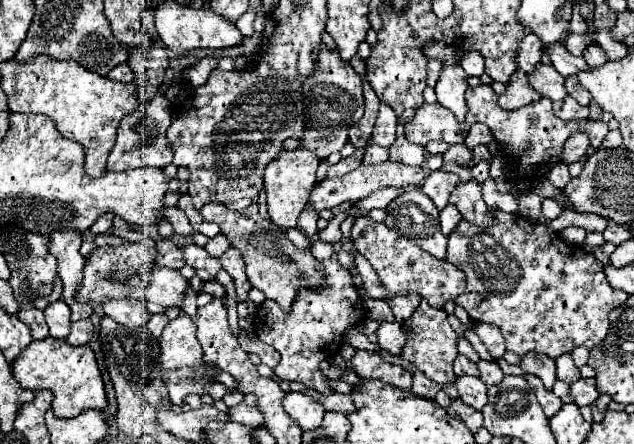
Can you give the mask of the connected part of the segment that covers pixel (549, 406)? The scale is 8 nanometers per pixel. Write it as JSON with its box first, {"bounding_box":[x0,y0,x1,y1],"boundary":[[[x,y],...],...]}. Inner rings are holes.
{"bounding_box":[525,375,563,419],"boundary":[[[525,375],[525,379],[527,379],[527,383],[533,387],[533,391],[535,391],[537,399],[539,399],[539,403],[541,403],[543,411],[545,411],[545,415],[547,415],[549,419],[551,419],[551,417],[555,417],[555,415],[559,413],[559,409],[563,407],[561,399],[559,399],[559,397],[555,397],[551,391],[547,391],[547,389],[541,385],[541,381],[537,381],[537,377]]]}

